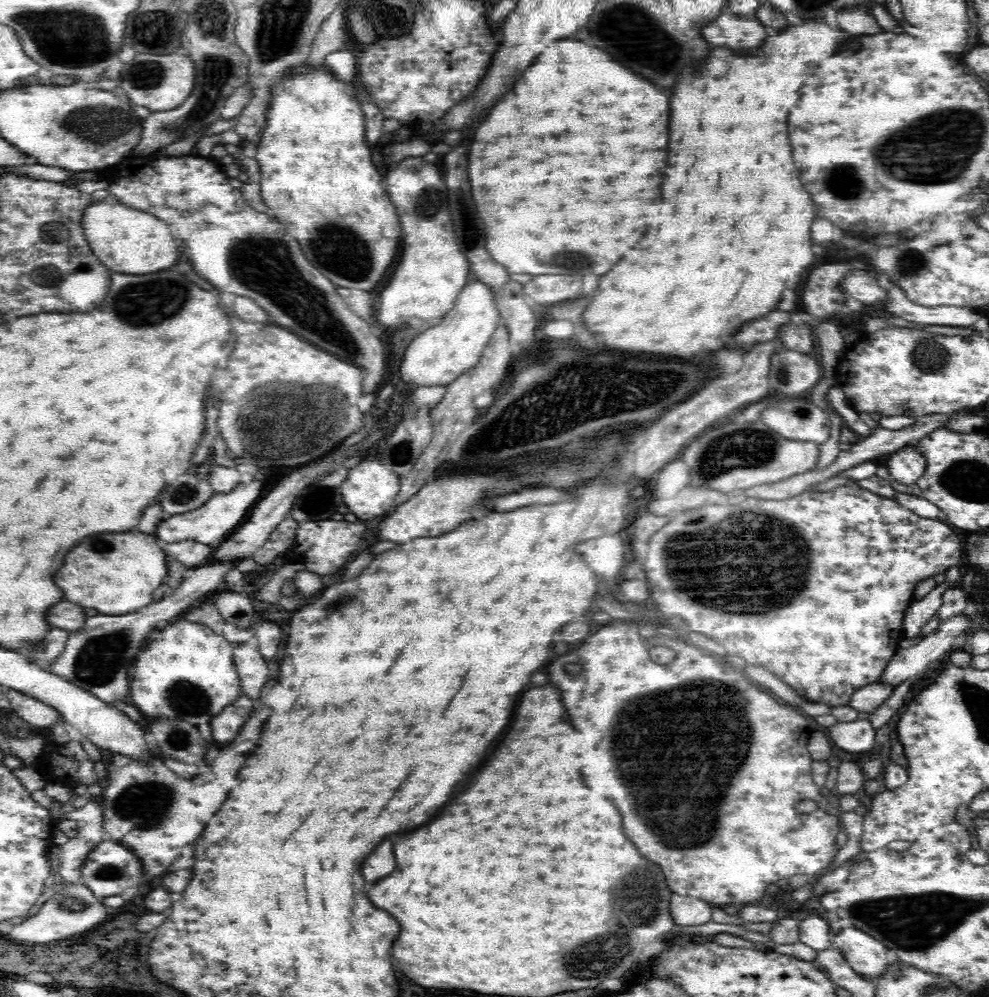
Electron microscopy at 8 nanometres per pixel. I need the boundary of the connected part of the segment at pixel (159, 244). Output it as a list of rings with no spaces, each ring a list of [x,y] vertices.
[[[108,200],[91,202],[81,220],[85,239],[98,260],[114,272],[148,274],[178,263],[170,226],[153,214]]]

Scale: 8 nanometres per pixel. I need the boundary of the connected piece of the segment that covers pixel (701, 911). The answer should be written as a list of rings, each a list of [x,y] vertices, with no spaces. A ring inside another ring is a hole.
[[[678,894],[670,900],[670,912],[674,914],[674,924],[680,926],[694,926],[712,920],[710,904]]]

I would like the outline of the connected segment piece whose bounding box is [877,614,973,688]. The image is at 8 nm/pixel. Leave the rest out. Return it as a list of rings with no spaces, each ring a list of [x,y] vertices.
[[[958,614],[940,623],[934,632],[923,637],[918,644],[905,649],[899,647],[883,668],[877,682],[893,688],[904,680],[926,671],[931,662],[938,662],[948,650],[952,650],[956,636],[965,634],[972,624],[973,622],[966,620],[966,615]]]

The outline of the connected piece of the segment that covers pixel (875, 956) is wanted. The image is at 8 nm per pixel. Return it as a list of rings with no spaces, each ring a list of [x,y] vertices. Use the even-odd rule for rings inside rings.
[[[856,926],[832,932],[830,948],[838,949],[844,955],[854,973],[875,981],[886,974],[889,964],[899,960],[892,949]]]

